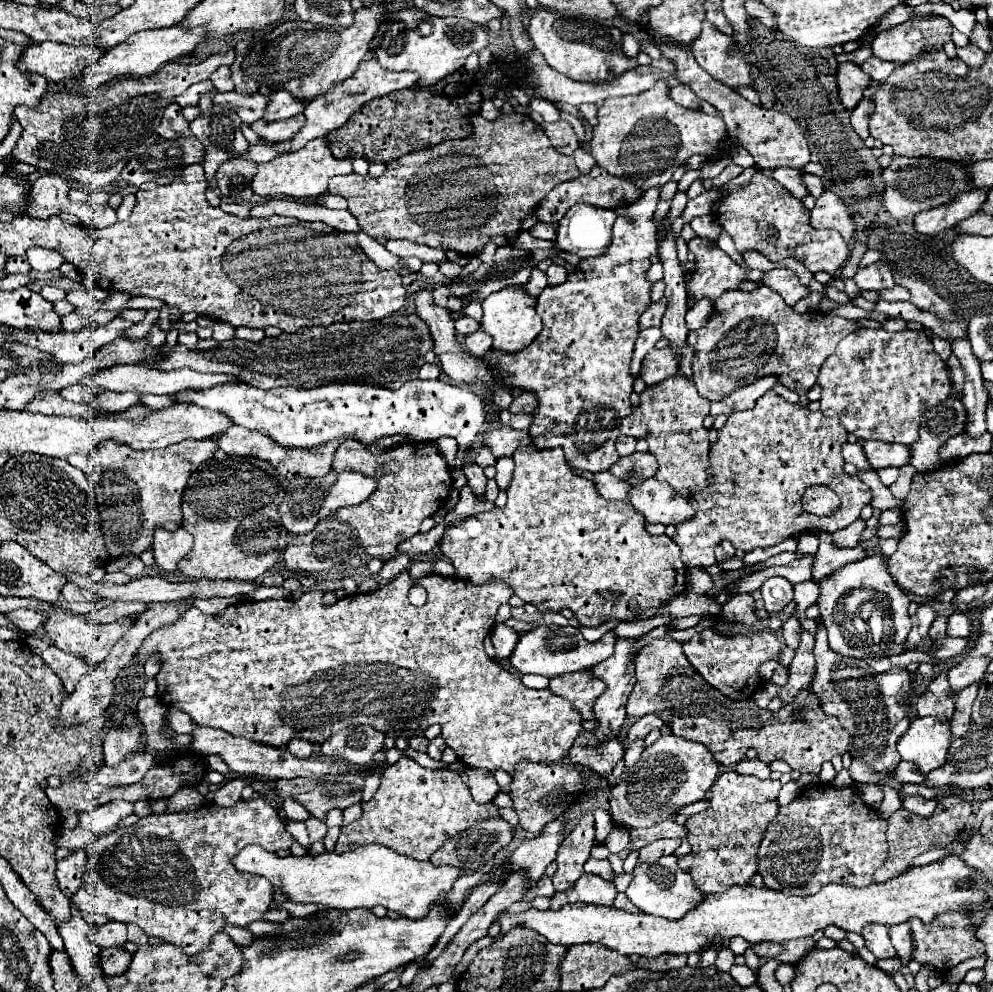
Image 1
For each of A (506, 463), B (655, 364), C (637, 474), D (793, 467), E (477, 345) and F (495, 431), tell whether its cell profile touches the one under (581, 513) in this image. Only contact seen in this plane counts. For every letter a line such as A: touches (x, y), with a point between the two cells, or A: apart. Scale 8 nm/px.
A: touches (512, 472)
B: apart
C: apart
D: touches (680, 553)
E: apart
F: touches (520, 447)

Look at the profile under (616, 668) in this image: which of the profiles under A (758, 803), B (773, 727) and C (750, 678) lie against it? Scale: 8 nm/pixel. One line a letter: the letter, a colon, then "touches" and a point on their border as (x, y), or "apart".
A: apart
B: touches (634, 683)
C: apart

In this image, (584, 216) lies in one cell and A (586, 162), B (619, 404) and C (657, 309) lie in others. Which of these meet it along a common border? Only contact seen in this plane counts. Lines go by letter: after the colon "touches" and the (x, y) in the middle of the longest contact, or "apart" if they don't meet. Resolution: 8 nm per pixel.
A: apart
B: touches (607, 246)
C: apart

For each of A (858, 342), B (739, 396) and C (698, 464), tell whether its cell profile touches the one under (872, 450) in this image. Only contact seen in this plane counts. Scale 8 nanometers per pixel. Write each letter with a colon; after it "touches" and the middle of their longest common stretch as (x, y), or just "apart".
A: touches (887, 442)
B: apart
C: apart

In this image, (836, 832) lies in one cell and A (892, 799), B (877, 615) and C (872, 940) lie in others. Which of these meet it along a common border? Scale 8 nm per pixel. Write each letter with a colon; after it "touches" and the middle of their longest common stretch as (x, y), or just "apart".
A: touches (880, 817)
B: apart
C: apart

